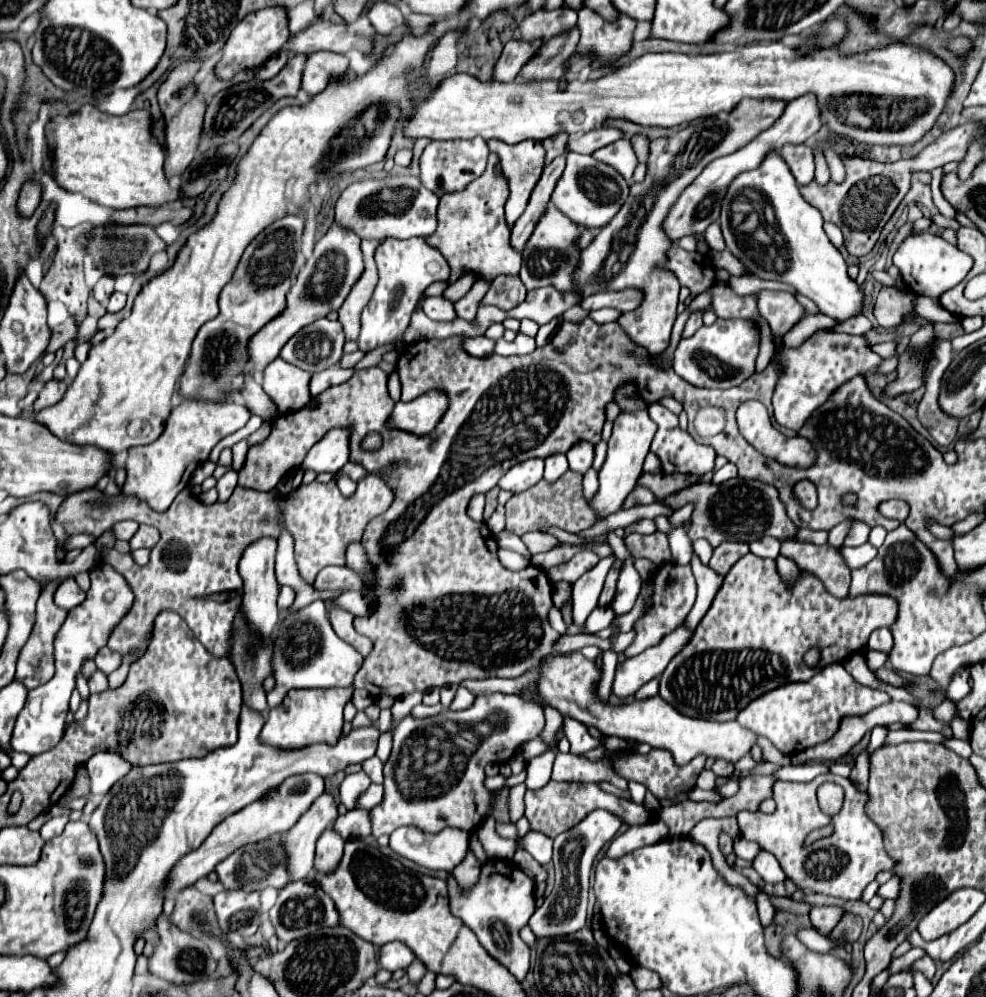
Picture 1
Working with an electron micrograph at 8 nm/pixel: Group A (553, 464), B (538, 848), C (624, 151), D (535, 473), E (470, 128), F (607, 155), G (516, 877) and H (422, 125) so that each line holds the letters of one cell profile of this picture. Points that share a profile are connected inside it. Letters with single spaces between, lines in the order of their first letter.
A
B
C F
D
E H
G

